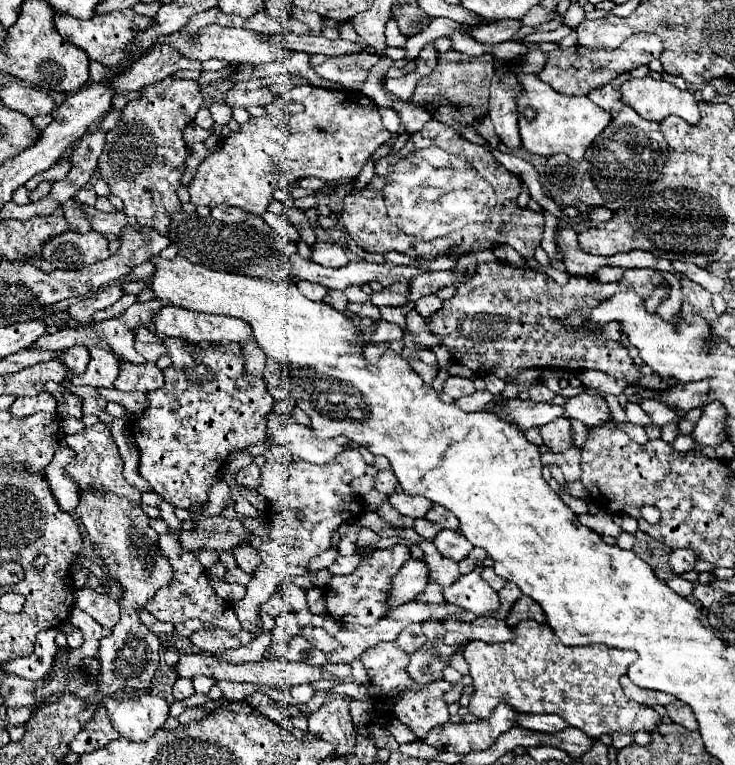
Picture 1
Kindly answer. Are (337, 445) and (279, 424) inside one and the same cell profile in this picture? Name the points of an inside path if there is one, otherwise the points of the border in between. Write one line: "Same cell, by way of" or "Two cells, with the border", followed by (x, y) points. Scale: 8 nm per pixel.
Same cell, by way of (323, 455)

